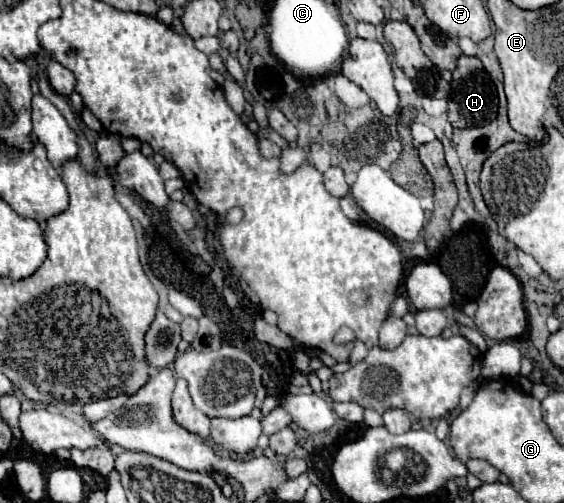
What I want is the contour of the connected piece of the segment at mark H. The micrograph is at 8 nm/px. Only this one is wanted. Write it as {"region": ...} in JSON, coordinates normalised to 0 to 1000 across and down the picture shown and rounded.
{"region":[[[816,109],[812,129],[801,141],[798,193],[794,193],[794,241],[801,245],[801,252],[851,252],[869,245],[879,233],[879,221],[883,221],[883,189],[869,149],[855,133],[855,121],[844,113]]]}

